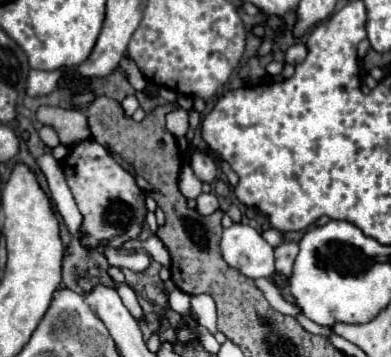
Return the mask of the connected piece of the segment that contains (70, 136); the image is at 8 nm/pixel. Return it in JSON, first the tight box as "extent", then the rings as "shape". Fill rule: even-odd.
{"extent":[36,106,90,146],"shape":[[[42,106],[42,108],[38,108],[36,116],[42,124],[54,126],[58,130],[60,142],[66,144],[66,146],[76,146],[76,144],[90,138],[90,130],[86,128],[84,112]]]}

